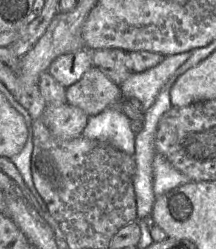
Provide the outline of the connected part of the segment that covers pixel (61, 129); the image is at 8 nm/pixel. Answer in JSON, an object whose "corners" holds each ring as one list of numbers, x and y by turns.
{"corners":[[70,104,47,105,42,120,51,133,63,140,81,136,89,116,80,108]]}

